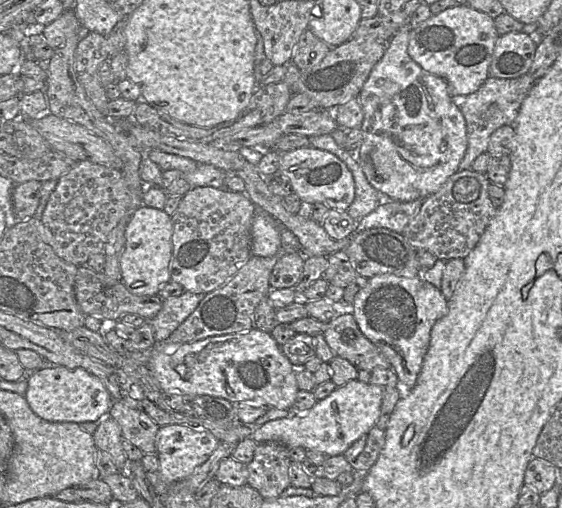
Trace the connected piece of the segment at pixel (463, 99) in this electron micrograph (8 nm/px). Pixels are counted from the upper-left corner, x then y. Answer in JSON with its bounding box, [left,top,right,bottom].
[454,74,535,171]

